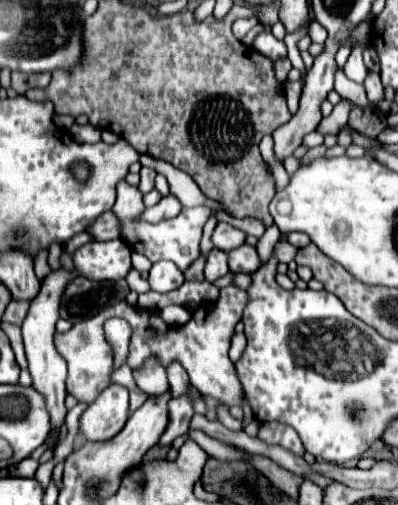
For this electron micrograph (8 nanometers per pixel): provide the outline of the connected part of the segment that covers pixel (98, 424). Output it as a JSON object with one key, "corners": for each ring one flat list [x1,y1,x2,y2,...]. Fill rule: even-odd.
{"corners":[[119,384,107,386,99,398,83,412,79,434,85,440,113,438,129,418,129,390]]}

